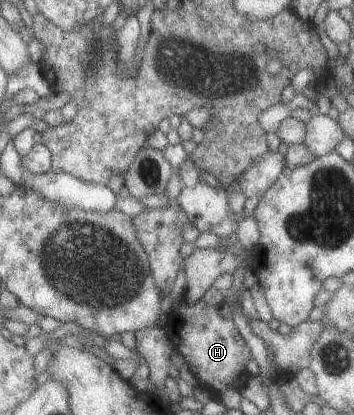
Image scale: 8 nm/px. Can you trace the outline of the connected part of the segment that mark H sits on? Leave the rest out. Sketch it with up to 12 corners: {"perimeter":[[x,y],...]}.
{"perimeter":[[201,299],[174,303],[166,330],[214,398],[245,382],[249,348]]}

